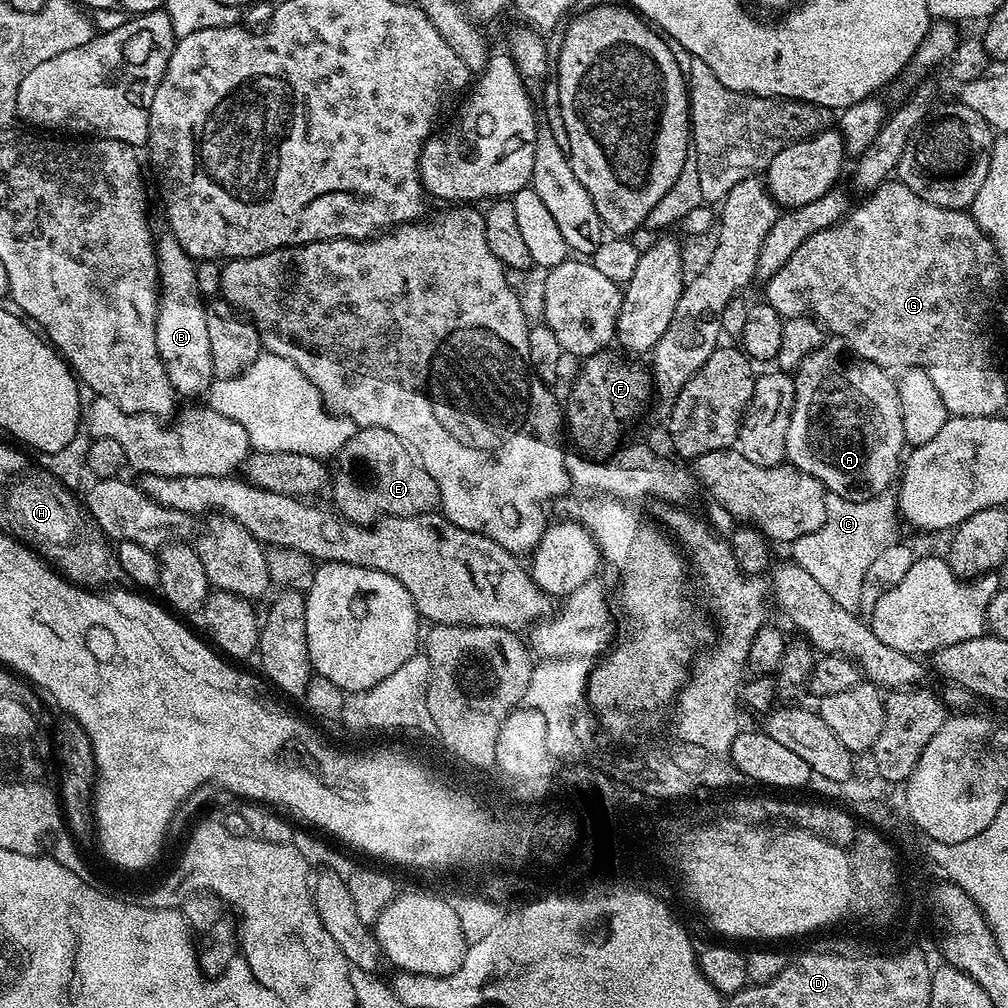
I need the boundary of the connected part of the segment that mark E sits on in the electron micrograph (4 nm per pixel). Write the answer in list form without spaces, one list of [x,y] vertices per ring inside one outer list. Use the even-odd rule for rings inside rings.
[[[357,427],[330,464],[330,493],[335,511],[355,524],[374,524],[388,516],[421,516],[439,505],[440,491],[398,434]]]

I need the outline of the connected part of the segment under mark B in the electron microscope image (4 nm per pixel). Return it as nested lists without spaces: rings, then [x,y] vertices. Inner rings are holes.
[[[170,234],[155,241],[156,265],[160,275],[160,305],[158,306],[158,318],[156,319],[156,341],[158,342],[158,354],[162,358],[162,366],[166,378],[170,378],[172,388],[177,397],[196,396],[207,393],[214,379],[210,366],[210,338],[206,331],[206,300],[198,290],[198,278],[196,277],[196,265],[191,256],[187,256],[178,246],[178,242]]]

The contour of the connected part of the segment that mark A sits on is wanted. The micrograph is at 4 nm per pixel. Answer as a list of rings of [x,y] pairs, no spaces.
[[[825,346],[819,348],[814,354],[807,356],[802,363],[796,368],[794,379],[796,381],[796,389],[794,390],[794,406],[790,414],[790,430],[786,430],[786,460],[798,470],[802,470],[806,474],[810,474],[814,478],[818,478],[818,482],[824,485],[825,489],[831,495],[840,496],[843,500],[869,500],[878,494],[889,489],[888,483],[897,479],[898,473],[902,468],[902,457],[906,452],[904,443],[904,435],[902,434],[902,408],[898,402],[898,394],[896,393],[897,381],[892,380],[885,369],[879,368],[876,364],[867,362],[855,362],[856,364],[844,365],[838,357],[830,350],[831,347]]]

